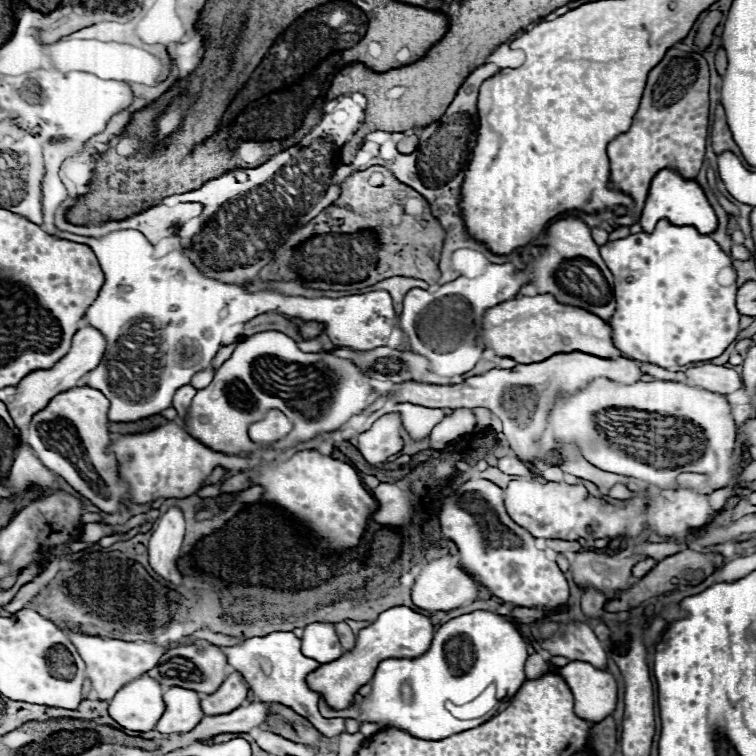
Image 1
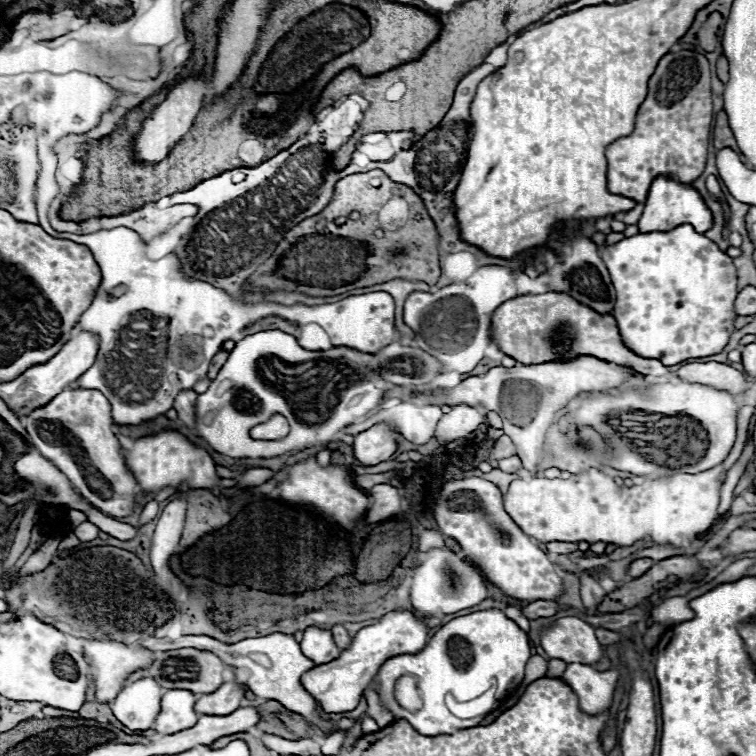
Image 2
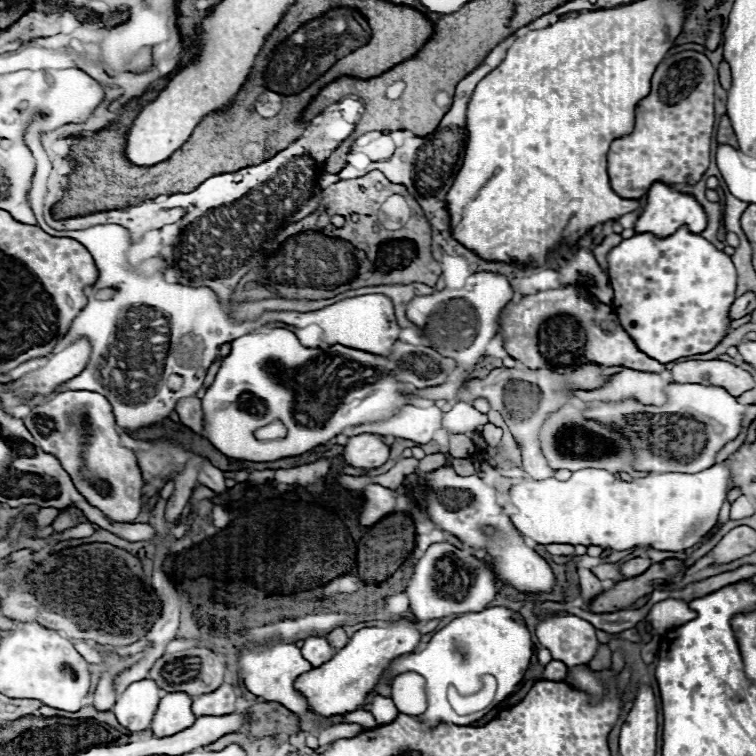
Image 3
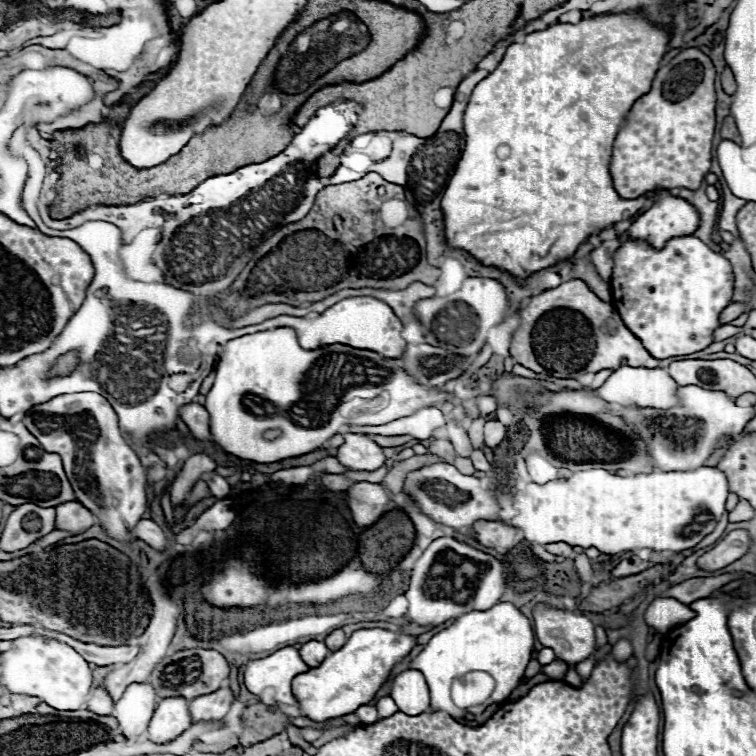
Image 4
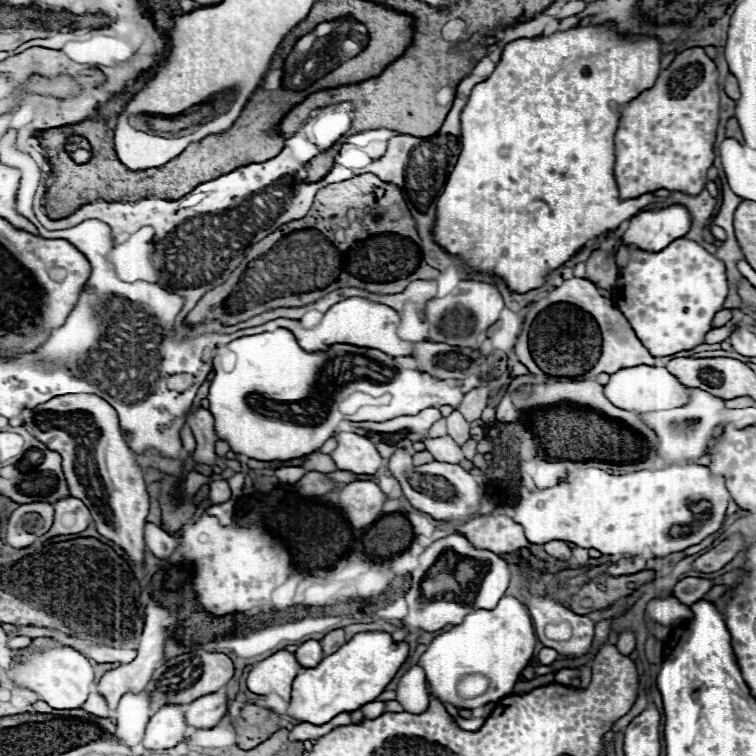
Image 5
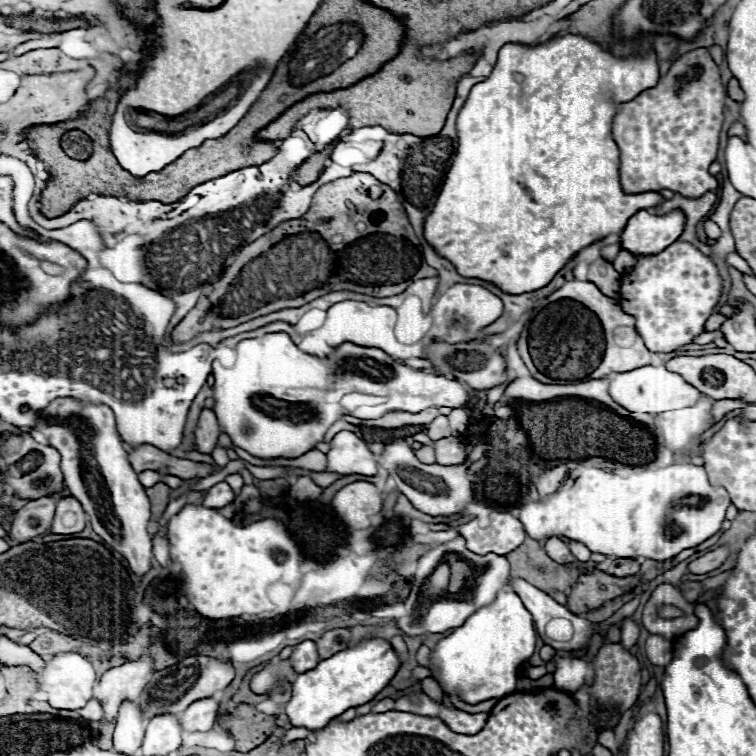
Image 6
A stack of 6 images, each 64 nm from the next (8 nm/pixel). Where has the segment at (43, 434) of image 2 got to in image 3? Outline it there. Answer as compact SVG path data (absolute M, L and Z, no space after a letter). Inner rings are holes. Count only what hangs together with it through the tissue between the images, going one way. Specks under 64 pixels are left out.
M60 392L54 402L36 408L34 420L24 420L40 448L54 454L70 474L76 490L110 522L130 524L142 510L142 472L130 448L120 444L110 402L98 392Z

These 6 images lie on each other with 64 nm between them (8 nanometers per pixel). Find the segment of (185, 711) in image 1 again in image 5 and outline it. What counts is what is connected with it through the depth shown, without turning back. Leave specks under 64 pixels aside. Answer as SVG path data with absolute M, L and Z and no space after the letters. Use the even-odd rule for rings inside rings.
M164 706L150 718L142 744L148 750L168 750L182 742L184 730L186 720L182 706Z

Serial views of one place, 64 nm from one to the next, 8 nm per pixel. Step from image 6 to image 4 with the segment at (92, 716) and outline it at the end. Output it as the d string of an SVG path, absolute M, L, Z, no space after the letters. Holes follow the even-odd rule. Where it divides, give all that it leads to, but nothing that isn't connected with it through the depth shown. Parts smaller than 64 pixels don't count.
M96 688L88 700L88 710L98 716L110 716L112 714L112 698L104 688Z

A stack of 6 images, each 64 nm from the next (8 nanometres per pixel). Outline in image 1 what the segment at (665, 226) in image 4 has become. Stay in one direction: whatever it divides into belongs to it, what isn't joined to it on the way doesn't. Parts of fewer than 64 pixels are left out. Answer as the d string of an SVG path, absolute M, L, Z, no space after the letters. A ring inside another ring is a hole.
M660 170L650 186L650 194L646 198L646 206L640 216L640 226L644 232L652 232L656 222L666 218L674 226L694 226L702 234L710 234L716 230L718 220L708 204L702 188L696 184L696 180L684 180L678 172L674 170Z

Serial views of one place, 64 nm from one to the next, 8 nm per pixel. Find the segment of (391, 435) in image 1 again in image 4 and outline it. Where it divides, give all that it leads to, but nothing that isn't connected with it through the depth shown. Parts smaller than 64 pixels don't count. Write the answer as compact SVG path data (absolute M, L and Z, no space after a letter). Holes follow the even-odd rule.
M342 434L342 436L344 444L336 452L336 458L342 466L358 472L372 472L386 462L382 446L378 446L366 434Z

